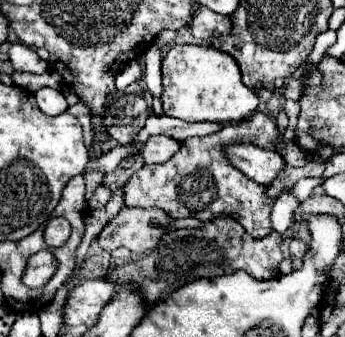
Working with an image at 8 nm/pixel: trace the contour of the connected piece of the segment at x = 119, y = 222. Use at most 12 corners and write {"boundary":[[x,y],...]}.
{"boundary":[[124,207],[100,231],[104,251],[144,255],[172,219],[160,209]]}

